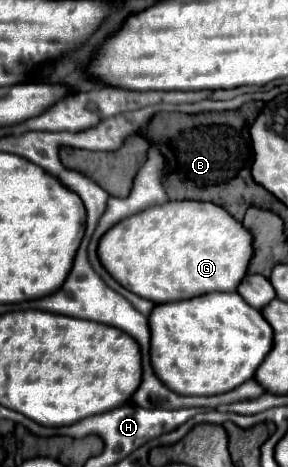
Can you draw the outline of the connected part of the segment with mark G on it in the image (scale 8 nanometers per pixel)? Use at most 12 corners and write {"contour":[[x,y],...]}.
{"contour":[[169,201],[111,227],[105,269],[153,303],[237,291],[251,233]]}

